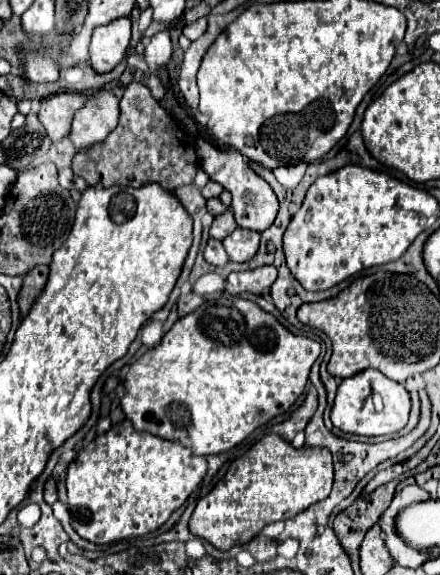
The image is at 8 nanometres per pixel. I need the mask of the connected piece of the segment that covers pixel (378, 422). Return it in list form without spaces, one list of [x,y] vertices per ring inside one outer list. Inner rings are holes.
[[[366,369],[340,383],[330,417],[334,427],[338,427],[340,431],[362,437],[376,437],[398,433],[408,423],[408,413],[410,413],[410,393],[406,391],[406,387],[398,381],[384,377],[376,369]]]

